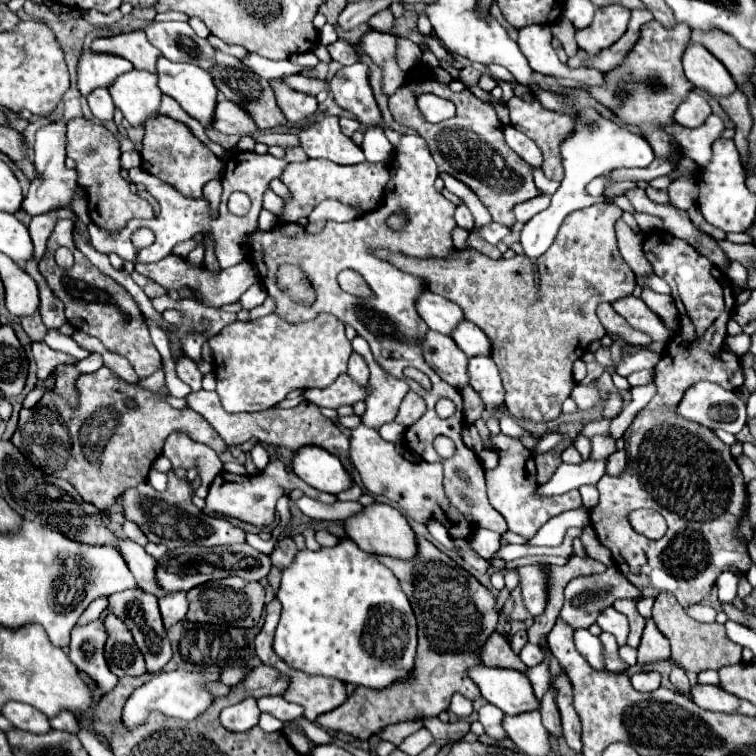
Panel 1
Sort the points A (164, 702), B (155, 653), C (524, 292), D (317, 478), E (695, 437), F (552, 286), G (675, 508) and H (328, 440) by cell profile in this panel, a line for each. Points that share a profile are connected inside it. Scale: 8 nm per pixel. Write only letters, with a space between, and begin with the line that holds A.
A
B
C F
D
E G
H

